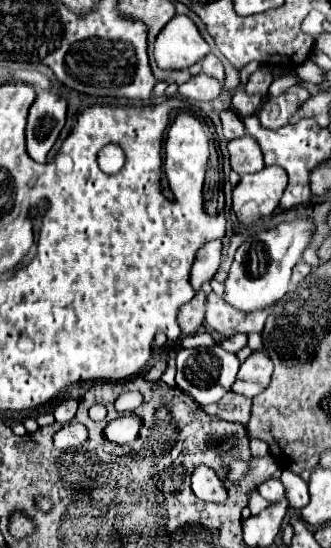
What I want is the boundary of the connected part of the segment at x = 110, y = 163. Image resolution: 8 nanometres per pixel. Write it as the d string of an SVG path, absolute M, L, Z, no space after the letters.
M105 145L99 153L97 153L97 163L99 163L99 169L107 175L113 175L117 173L123 163L125 163L125 153L119 145Z

